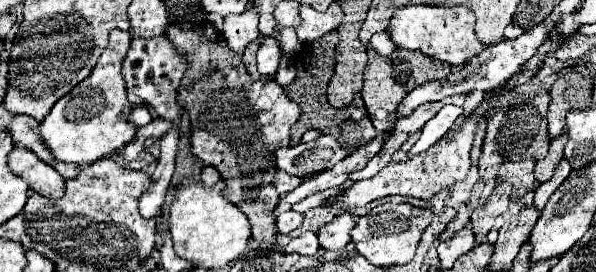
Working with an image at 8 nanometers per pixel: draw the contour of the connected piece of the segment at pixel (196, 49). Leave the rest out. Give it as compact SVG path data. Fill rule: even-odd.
M179 20L167 26L167 36L177 42L177 48L185 54L189 54L191 58L191 66L183 76L181 82L181 90L179 90L179 100L183 104L183 108L189 112L191 116L191 152L203 160L203 164L215 166L221 176L225 180L235 180L235 178L245 178L249 182L249 186L229 186L225 190L225 198L231 200L233 204L237 204L249 218L251 222L251 232L255 240L265 240L275 245L276 251L285 254L303 254L303 256L315 256L319 250L319 242L317 242L317 234L315 232L305 232L297 238L293 238L289 244L279 249L275 240L277 230L275 230L275 208L279 204L279 194L273 184L273 176L263 176L269 170L275 170L273 166L273 152L289 146L291 140L291 126L299 120L301 116L301 108L297 102L289 100L283 92L283 88L277 82L253 82L249 84L249 74L245 70L243 64L243 56L235 56L233 50L227 46L225 38L221 36L221 32L217 28L213 28L213 24L209 24L209 20Z

